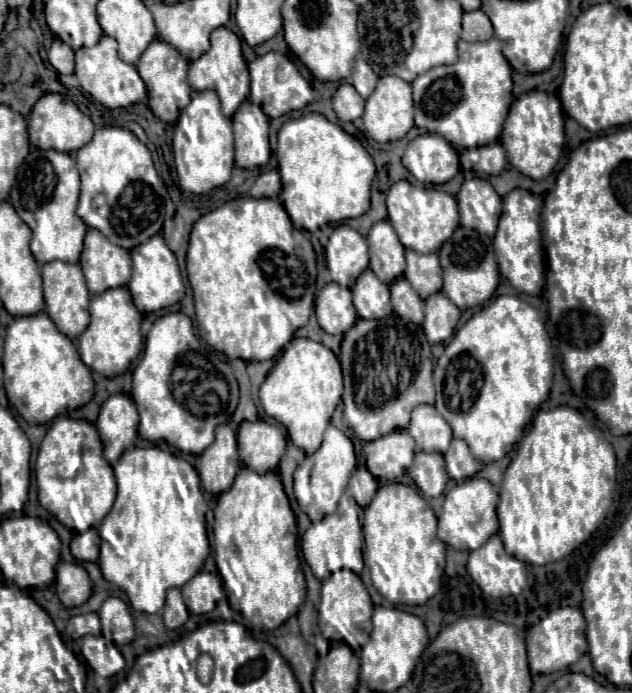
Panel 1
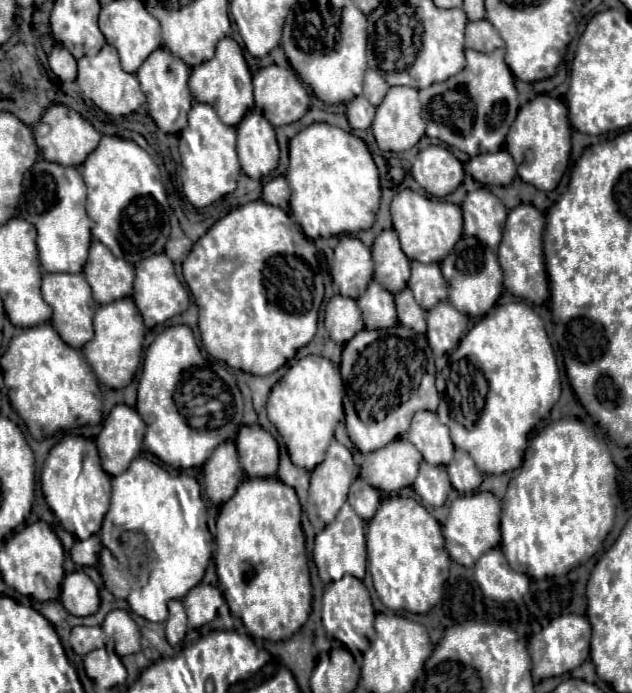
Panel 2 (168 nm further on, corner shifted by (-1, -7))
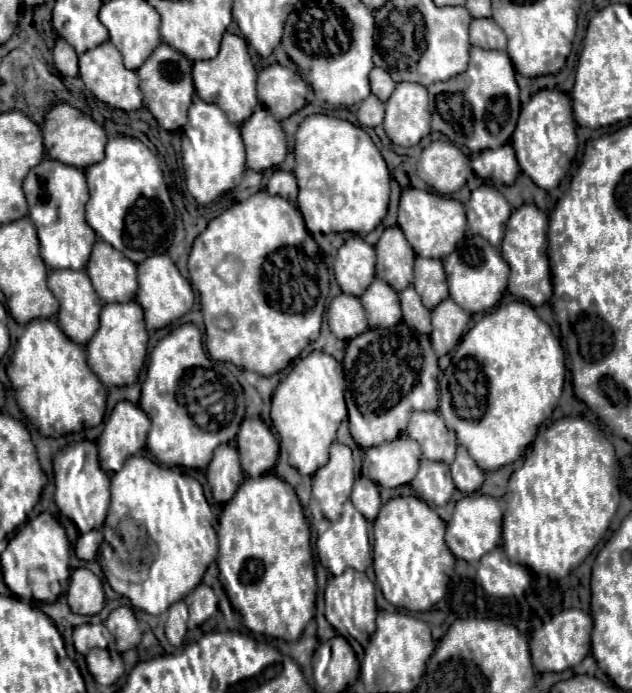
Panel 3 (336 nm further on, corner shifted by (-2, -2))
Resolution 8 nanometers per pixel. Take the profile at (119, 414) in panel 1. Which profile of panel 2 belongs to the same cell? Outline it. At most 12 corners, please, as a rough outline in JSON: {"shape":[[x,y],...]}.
{"shape":[[117,404],[95,438],[103,470],[127,470],[145,422]]}

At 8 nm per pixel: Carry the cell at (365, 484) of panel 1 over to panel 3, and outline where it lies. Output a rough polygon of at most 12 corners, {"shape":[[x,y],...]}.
{"shape":[[358,477],[350,501],[368,521],[380,511],[380,487]]}

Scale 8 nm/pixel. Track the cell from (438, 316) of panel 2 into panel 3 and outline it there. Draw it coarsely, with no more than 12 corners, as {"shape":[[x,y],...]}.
{"shape":[[452,299],[432,309],[430,341],[450,353],[470,315]]}

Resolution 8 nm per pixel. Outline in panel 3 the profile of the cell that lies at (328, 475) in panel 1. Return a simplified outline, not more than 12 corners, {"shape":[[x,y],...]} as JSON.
{"shape":[[334,441],[312,497],[336,521],[354,483],[352,449]]}

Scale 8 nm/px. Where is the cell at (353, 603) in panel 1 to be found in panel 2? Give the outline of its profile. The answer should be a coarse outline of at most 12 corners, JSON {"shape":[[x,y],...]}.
{"shape":[[345,574],[323,594],[329,638],[353,652],[375,636],[365,584]]}

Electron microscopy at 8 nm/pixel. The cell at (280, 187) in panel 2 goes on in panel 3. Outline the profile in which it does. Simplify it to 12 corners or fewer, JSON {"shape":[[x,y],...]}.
{"shape":[[274,171],[266,191],[290,203],[298,197],[294,173]]}

